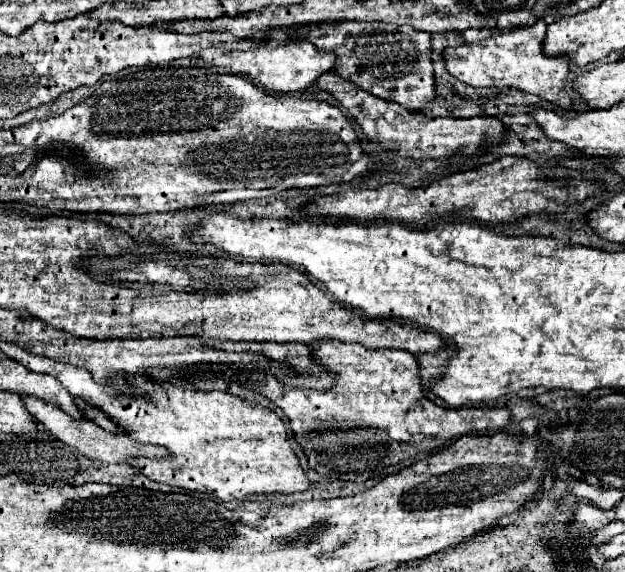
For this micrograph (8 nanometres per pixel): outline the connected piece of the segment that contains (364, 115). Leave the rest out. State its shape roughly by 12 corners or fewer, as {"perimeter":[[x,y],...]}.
{"perimeter":[[337,73],[317,79],[369,141],[423,159],[485,149],[495,117],[437,117],[373,97]]}

